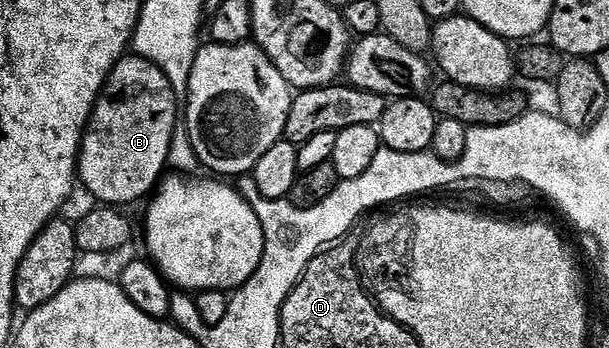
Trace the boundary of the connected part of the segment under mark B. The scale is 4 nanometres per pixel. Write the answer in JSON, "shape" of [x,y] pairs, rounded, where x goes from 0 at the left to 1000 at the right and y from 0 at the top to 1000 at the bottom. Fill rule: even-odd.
{"shape":[[[202,164],[174,233],[171,279],[156,305],[151,330],[151,374],[156,374],[164,394],[176,397],[181,422],[176,431],[167,420],[156,425],[154,489],[133,491],[133,532],[136,523],[154,557],[174,546],[174,569],[181,578],[176,583],[187,598],[200,598],[205,580],[220,580],[225,569],[236,566],[240,555],[245,560],[261,532],[259,509],[264,506],[266,486],[274,486],[279,463],[279,417],[286,399],[286,376],[294,371],[294,362],[296,287],[276,241],[269,207],[230,164]]]}

